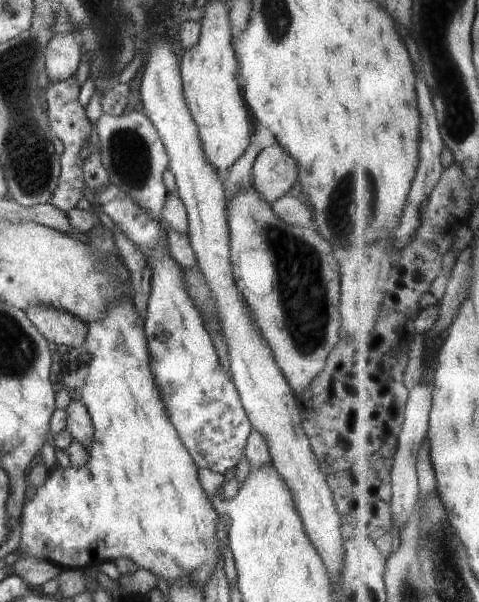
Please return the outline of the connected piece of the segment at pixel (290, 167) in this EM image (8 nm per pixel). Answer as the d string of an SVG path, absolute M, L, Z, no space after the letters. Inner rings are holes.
M275 143L260 151L252 168L251 185L264 202L274 204L286 196L298 176L296 160Z

